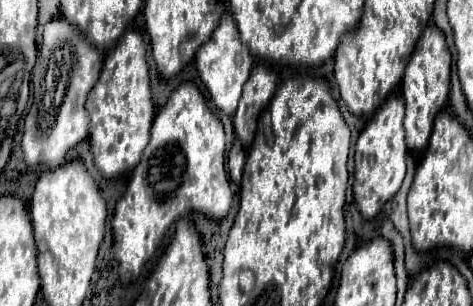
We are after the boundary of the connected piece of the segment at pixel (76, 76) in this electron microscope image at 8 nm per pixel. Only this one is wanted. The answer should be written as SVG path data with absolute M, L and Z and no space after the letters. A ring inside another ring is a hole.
M61 16L45 24L43 30L43 44L37 54L37 64L33 70L33 98L31 106L25 118L25 132L21 140L23 148L23 158L29 166L39 166L45 164L49 168L61 166L67 158L67 152L73 150L89 132L89 116L85 110L85 100L89 90L95 86L95 80L99 78L103 66L103 56L87 44L85 36L73 26L67 24ZM49 64L59 64L63 66L63 102L41 102L43 100L43 86L47 68Z

